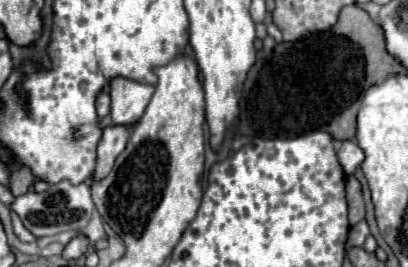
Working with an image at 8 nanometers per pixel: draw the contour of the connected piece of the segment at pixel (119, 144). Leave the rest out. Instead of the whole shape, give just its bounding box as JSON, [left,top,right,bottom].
[93,125,129,181]

